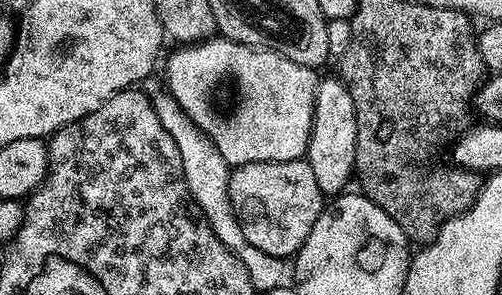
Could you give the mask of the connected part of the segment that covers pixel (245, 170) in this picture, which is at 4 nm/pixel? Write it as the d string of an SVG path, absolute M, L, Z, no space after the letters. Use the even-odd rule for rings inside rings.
M306 159L289 160L286 164L239 164L230 174L230 201L235 207L244 202L248 208L258 208L270 204L270 200L280 200L280 226L242 226L244 238L264 250L264 254L279 258L293 257L302 248L302 243L312 234L316 218L324 207L324 193L316 183L316 174ZM268 176L270 176L270 194L268 196Z

